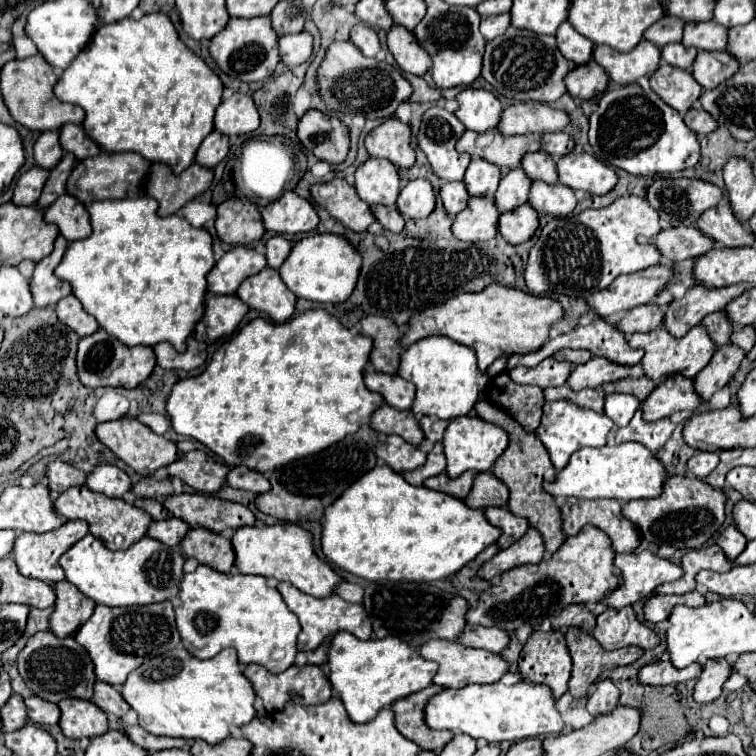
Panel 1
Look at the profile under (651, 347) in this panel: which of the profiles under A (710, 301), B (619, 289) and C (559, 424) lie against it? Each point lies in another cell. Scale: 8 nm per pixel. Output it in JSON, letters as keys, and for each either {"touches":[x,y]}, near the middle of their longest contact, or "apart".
{"A":{"touches":[680,337]},"B":"apart","C":"apart"}

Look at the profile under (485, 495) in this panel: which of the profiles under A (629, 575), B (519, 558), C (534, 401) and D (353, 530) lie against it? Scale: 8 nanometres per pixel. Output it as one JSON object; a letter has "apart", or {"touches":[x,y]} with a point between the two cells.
{"A":"apart","B":"apart","C":"apart","D":{"touches":[472,507]}}

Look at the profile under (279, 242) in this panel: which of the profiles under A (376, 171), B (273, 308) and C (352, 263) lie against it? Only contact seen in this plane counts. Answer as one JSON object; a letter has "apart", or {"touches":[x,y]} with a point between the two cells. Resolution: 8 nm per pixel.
{"A":"apart","B":{"touches":[272,267]},"C":{"touches":[287,256]}}

